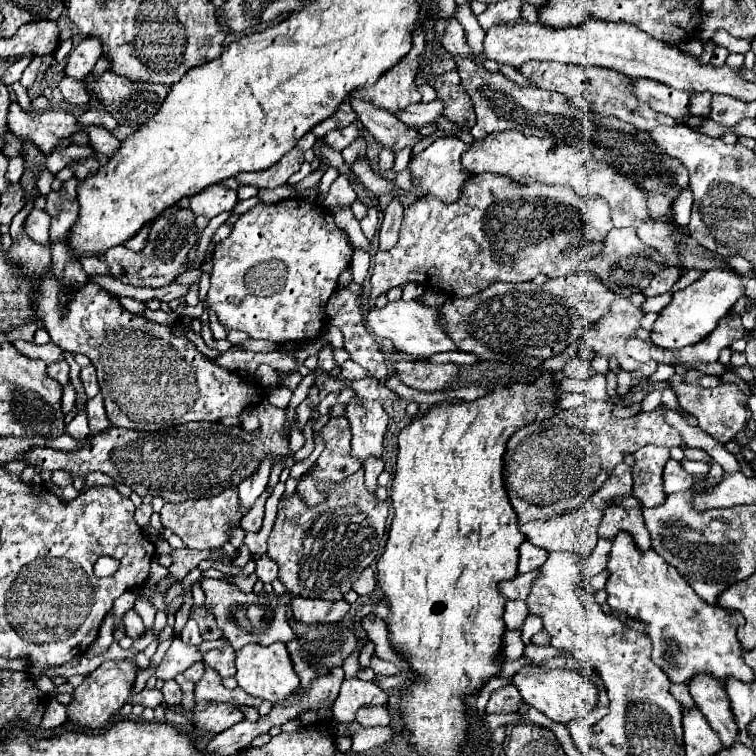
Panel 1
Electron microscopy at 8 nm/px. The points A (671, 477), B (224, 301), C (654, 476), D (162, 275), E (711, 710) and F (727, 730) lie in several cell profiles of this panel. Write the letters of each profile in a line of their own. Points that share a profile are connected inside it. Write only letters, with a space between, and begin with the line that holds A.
A
B
C
D
E F

